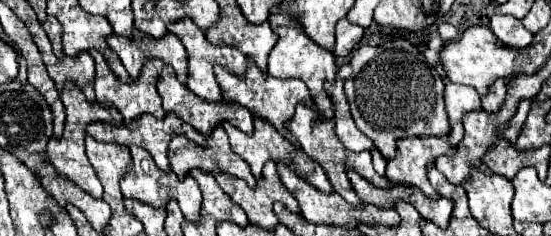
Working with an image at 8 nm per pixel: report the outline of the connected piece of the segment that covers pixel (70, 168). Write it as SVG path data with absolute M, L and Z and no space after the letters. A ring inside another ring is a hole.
M66 83L66 87L62 89L64 99L64 107L66 107L66 125L64 125L64 133L62 137L52 137L46 146L46 153L50 157L50 161L54 163L58 173L72 173L72 175L62 175L68 177L70 181L74 181L76 185L80 185L84 191L88 191L92 197L102 197L102 185L96 177L96 171L92 169L90 161L86 159L86 151L84 151L84 137L86 137L86 125L92 121L112 121L116 125L122 125L122 115L118 113L116 107L106 107L102 103L88 103L84 93L74 85L74 83Z

